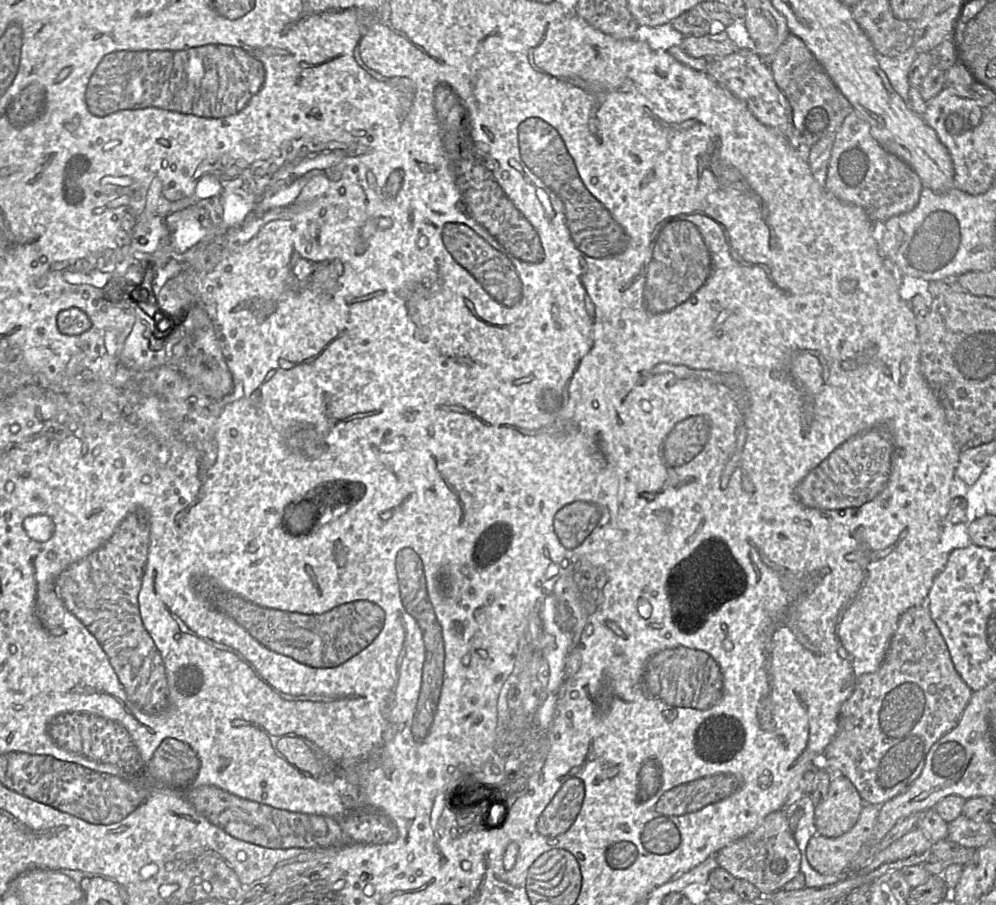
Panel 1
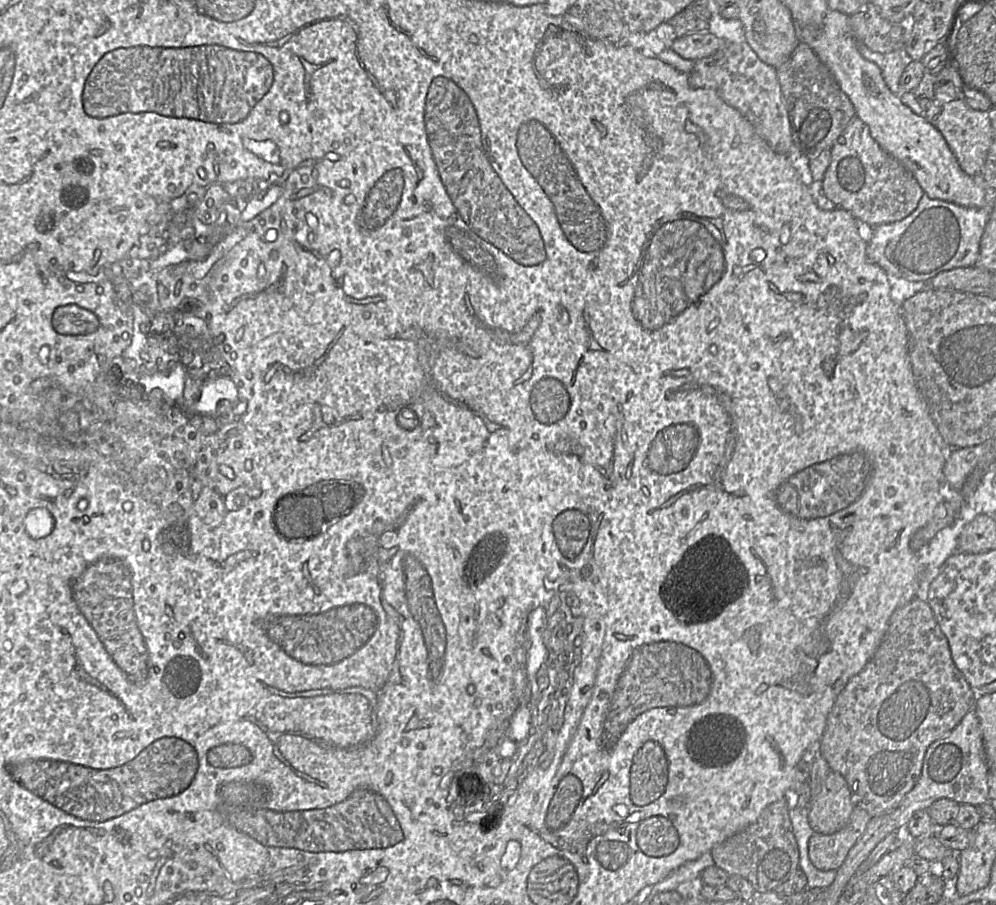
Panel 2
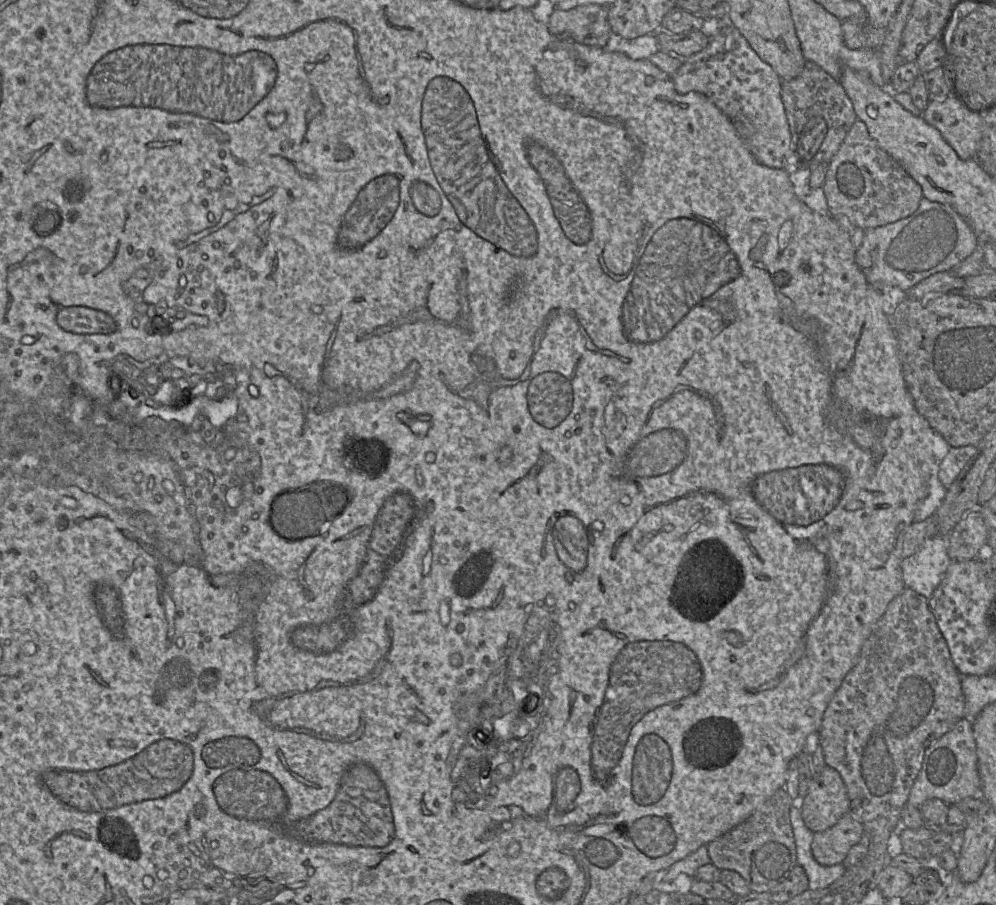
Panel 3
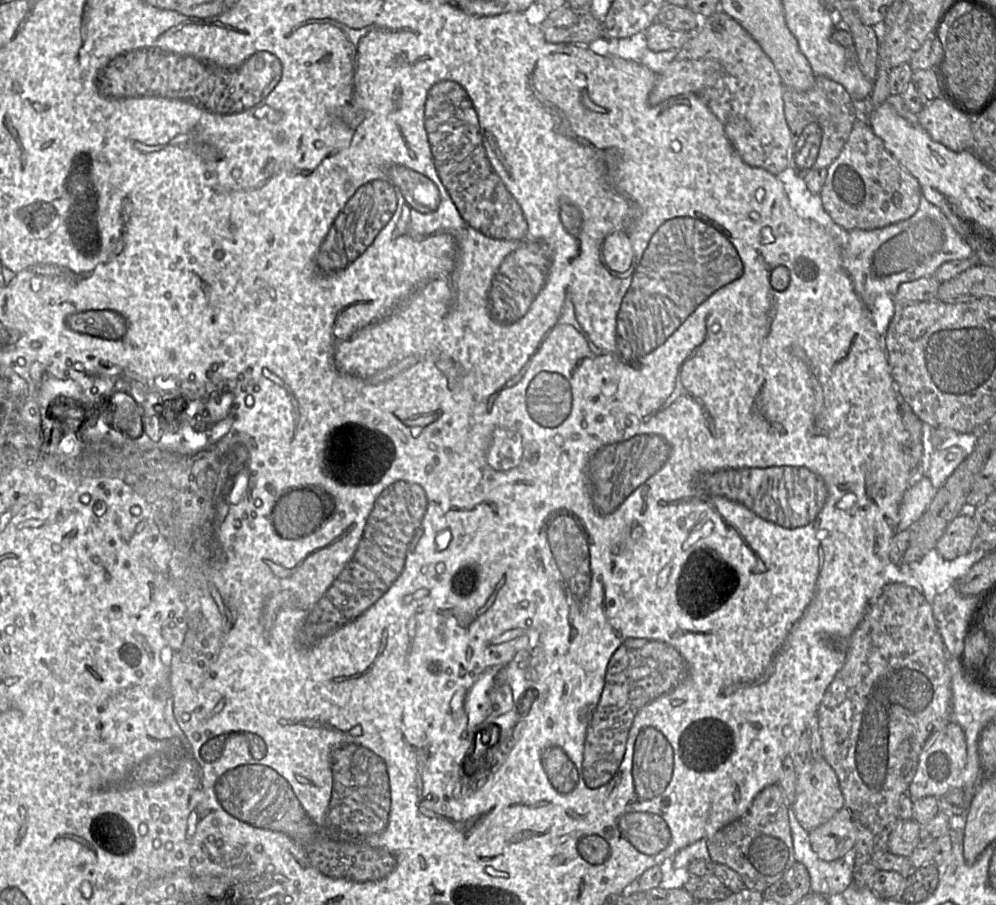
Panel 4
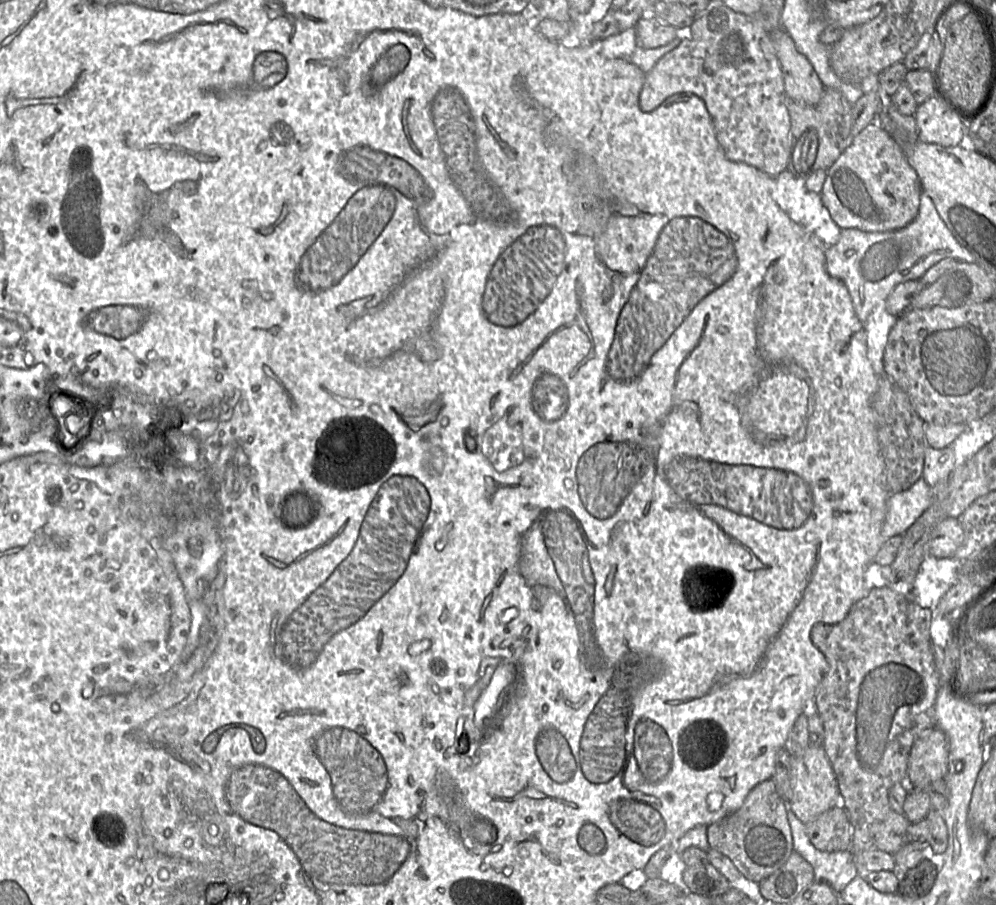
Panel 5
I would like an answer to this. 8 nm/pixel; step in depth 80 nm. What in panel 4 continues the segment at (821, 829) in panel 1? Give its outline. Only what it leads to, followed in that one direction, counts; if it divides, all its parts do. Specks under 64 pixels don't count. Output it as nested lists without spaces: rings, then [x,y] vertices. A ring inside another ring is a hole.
[[[824,759],[813,760],[797,775],[796,796],[793,805],[795,815],[801,826],[809,833],[830,820],[845,807],[838,777]]]

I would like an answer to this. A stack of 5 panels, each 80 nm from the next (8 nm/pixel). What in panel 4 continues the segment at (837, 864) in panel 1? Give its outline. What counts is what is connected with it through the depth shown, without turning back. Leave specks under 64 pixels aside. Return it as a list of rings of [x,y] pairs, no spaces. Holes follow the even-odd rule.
[[[846,808],[809,832],[812,849],[824,861],[849,857],[856,842],[856,831]]]

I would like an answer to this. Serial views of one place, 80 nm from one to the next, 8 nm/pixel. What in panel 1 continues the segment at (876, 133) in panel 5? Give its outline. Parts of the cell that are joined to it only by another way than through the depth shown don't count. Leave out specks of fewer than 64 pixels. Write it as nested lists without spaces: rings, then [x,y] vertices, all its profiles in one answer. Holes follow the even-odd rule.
[[[853,110],[836,131],[824,189],[843,202],[862,207],[875,224],[911,211],[919,201],[922,188],[917,173],[885,150],[872,136],[869,122]]]

